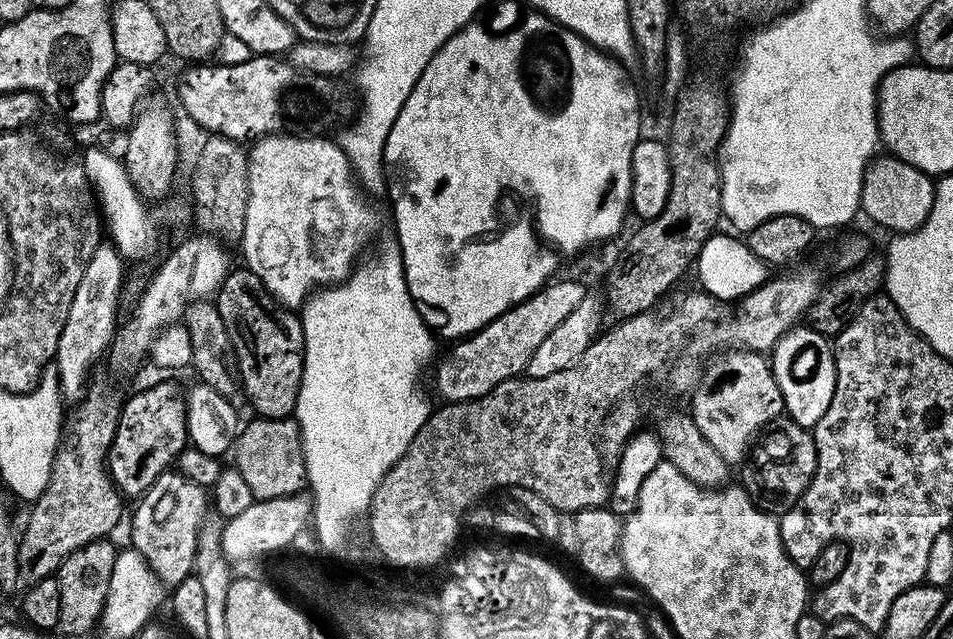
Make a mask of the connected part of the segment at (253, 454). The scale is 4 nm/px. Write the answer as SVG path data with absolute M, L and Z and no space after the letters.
M252 418L248 425L239 429L234 441L234 453L236 460L234 467L242 474L246 486L250 486L250 494L253 501L282 498L283 496L303 493L308 484L308 471L304 461L304 443L300 437L300 426L295 419L266 420L263 418Z

